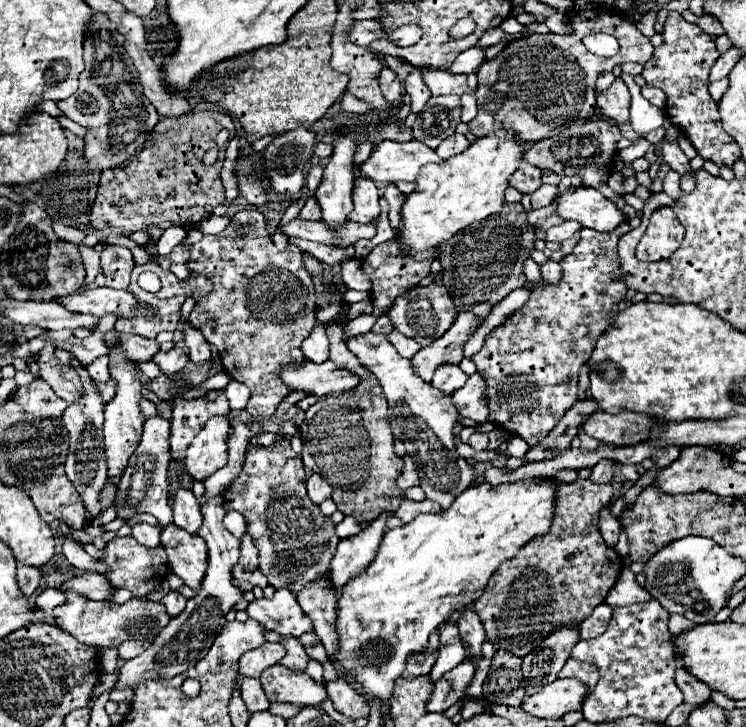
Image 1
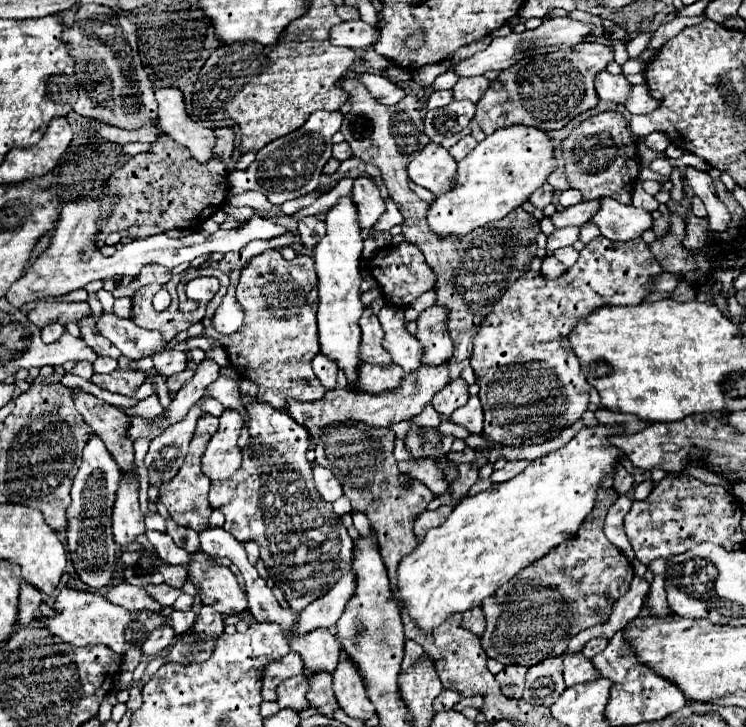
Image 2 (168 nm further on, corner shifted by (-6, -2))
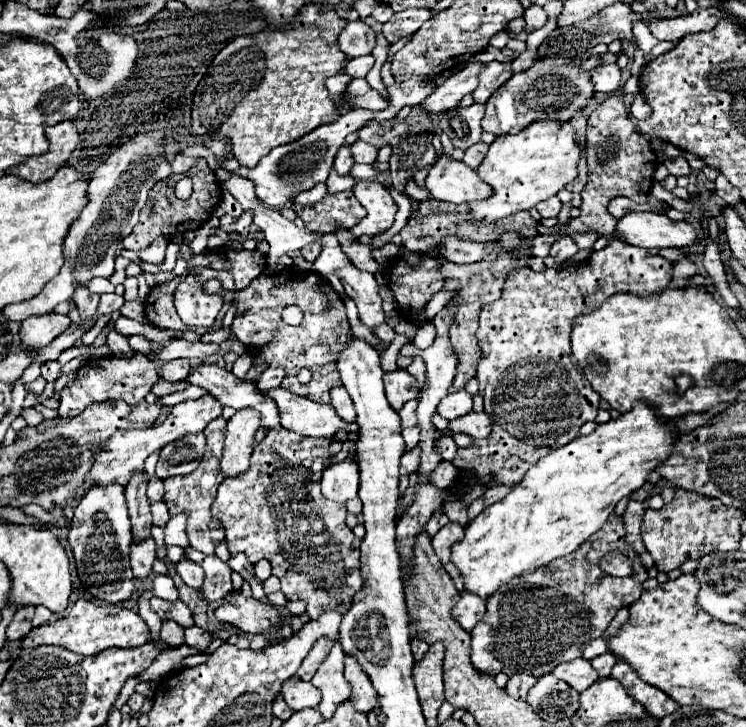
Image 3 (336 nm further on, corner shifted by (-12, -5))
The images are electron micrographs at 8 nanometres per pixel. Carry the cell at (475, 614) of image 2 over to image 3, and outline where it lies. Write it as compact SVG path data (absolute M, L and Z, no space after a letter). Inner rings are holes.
M464 593L462 599L456 603L456 607L452 609L452 617L458 621L458 625L464 629L464 631L472 631L474 625L482 619L486 611L486 603L484 599L480 599L478 595L472 595L472 593Z

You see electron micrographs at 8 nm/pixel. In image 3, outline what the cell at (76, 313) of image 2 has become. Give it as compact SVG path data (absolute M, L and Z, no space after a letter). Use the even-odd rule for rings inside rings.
M48 313L44 317L28 317L20 323L20 343L26 351L40 351L48 343L52 343L60 333L70 325L68 315Z

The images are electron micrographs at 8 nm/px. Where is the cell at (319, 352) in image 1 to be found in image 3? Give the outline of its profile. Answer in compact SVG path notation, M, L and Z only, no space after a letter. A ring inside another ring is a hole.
M338 387L336 391L330 393L332 395L332 407L336 409L338 415L342 415L342 419L348 423L348 421L356 421L356 411L354 411L354 405L352 405L352 399L348 397L348 391Z

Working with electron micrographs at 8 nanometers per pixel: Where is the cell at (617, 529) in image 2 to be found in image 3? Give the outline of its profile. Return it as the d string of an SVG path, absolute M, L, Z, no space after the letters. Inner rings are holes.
M630 501L622 519L624 519L624 527L626 527L626 533L628 533L630 545L638 551L642 563L650 569L650 567L654 567L654 559L652 559L652 555L646 551L646 547L644 547L644 543L642 543L642 537L640 537L640 525L642 525L644 511L646 511L646 505L642 505L642 503L638 503L638 501Z

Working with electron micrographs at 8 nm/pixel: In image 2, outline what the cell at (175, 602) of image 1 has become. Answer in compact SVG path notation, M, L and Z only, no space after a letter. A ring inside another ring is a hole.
M172 610L172 614L170 614L170 626L174 628L176 634L184 634L186 630L190 630L194 620L196 620L196 614L192 610L186 610L186 612Z

